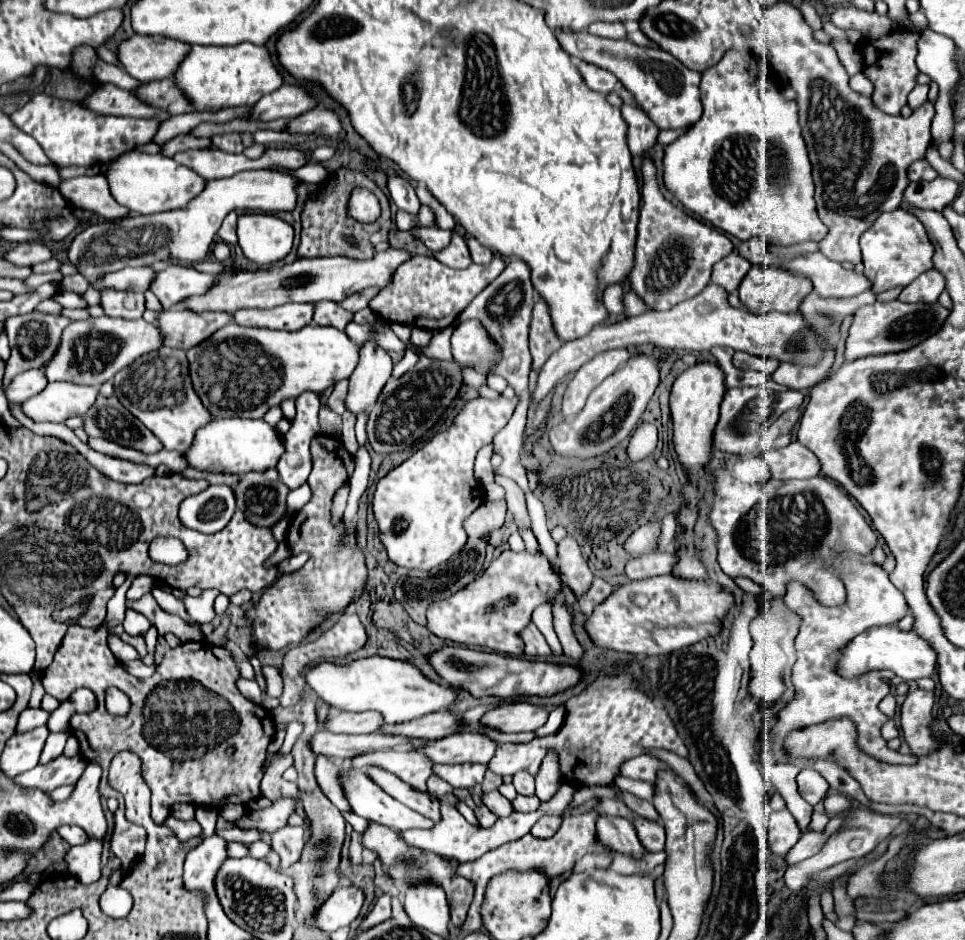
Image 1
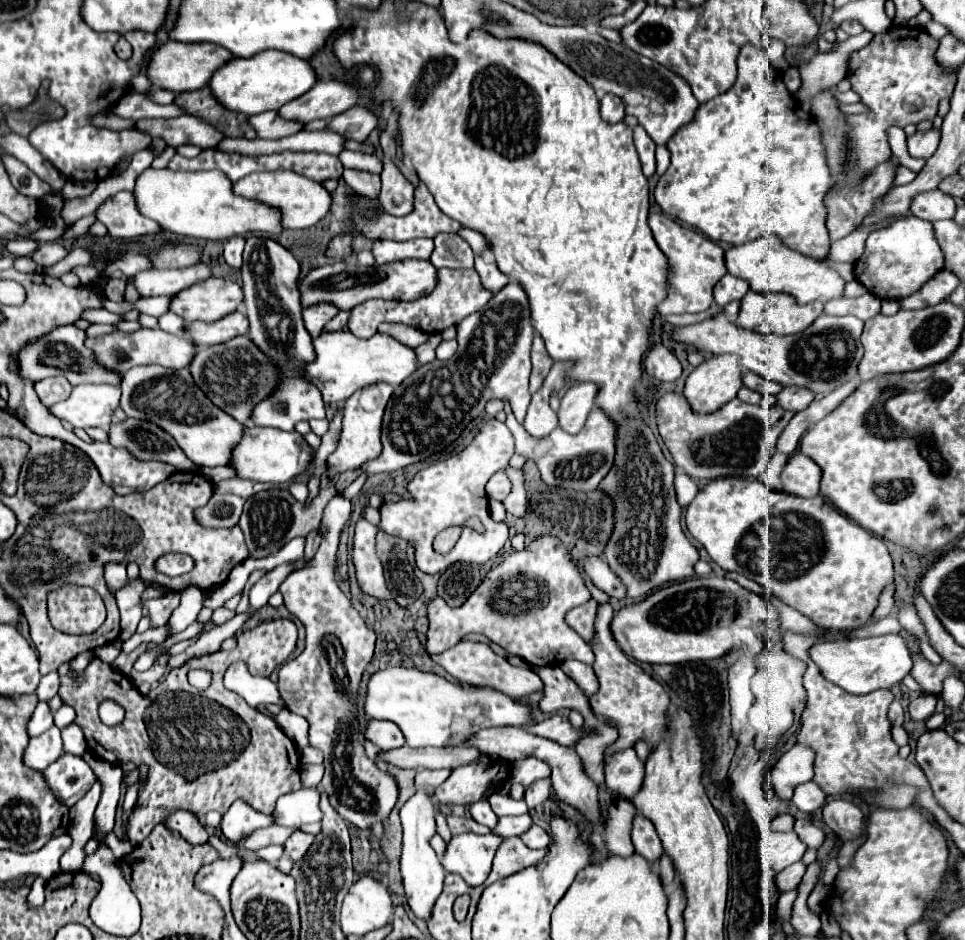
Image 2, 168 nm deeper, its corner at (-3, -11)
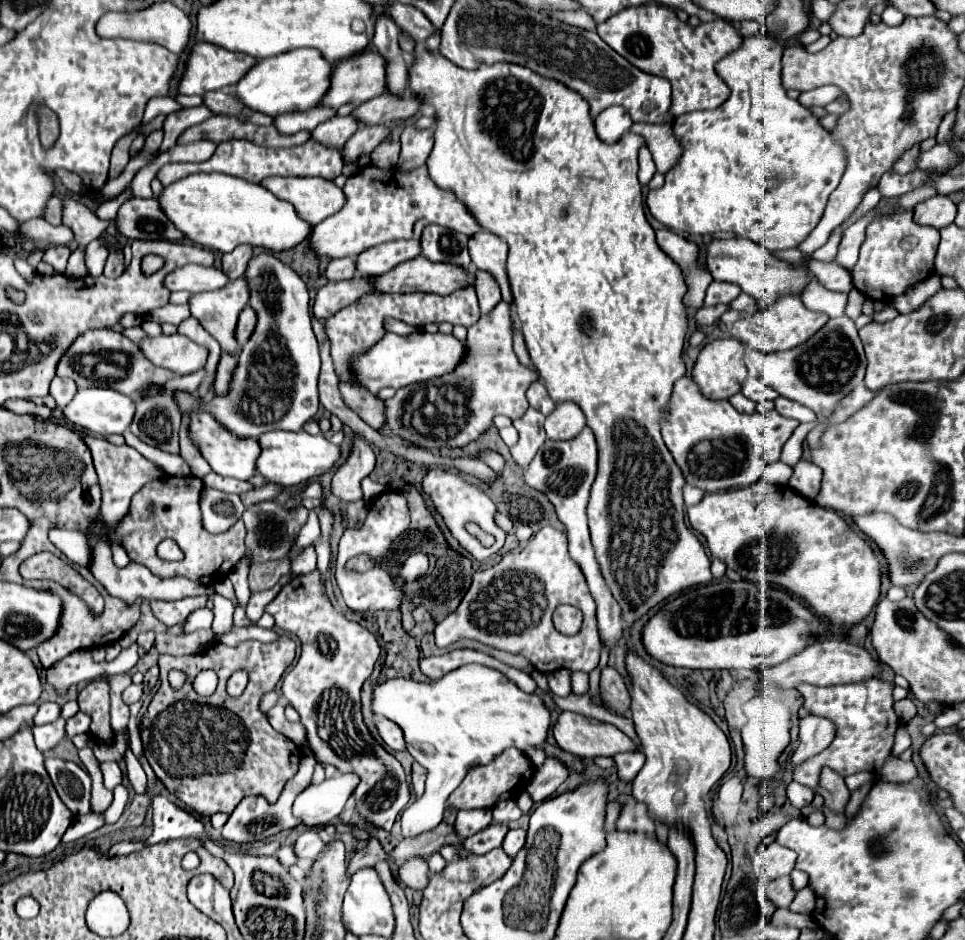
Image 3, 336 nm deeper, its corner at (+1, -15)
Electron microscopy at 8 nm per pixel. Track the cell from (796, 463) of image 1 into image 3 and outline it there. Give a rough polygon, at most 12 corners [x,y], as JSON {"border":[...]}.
{"border":[[800,460],[788,486],[814,500],[820,492],[822,468]]}

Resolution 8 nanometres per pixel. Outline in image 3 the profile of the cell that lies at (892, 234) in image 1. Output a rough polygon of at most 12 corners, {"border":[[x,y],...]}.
{"border":[[894,206],[866,228],[852,270],[872,300],[934,274],[940,232]]}

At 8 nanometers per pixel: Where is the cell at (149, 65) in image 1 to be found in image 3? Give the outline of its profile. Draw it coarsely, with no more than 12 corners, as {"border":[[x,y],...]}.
{"border":[[198,42],[180,94],[232,88],[254,56]]}

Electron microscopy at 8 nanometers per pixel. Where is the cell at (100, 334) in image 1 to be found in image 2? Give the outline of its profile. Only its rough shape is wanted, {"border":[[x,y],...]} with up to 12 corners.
{"border":[[158,328],[86,338],[102,368],[188,368],[192,340]]}

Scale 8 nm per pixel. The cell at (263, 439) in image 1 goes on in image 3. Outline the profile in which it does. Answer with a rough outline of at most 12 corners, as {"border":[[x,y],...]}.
{"border":[[300,432],[258,438],[258,474],[296,486],[330,472],[340,446]]}

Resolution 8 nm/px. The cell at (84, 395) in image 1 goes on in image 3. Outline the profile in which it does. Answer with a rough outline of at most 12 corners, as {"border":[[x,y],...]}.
{"border":[[86,388],[64,408],[92,436],[124,434],[134,400],[112,388]]}

